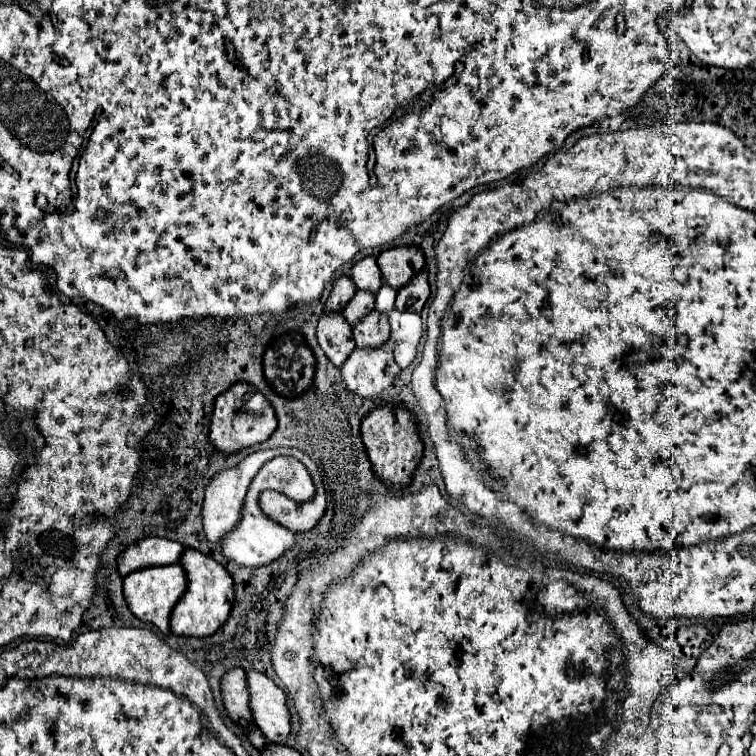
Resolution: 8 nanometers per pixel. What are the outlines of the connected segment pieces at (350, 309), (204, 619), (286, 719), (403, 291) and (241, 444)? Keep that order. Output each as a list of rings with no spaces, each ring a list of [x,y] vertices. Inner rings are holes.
[[[357,291],[357,295],[347,303],[347,307],[343,309],[345,319],[353,325],[359,319],[363,319],[367,313],[371,313],[375,307],[375,293],[367,293],[367,291]]]
[[[185,549],[179,563],[185,569],[189,585],[171,613],[171,631],[175,635],[185,637],[207,637],[227,621],[227,615],[233,605],[233,579],[229,577],[223,565],[195,549]]]
[[[247,671],[249,703],[255,725],[271,743],[287,743],[291,717],[285,703],[285,693],[263,673]]]
[[[423,269],[419,275],[415,275],[411,279],[411,283],[407,283],[405,287],[399,289],[397,293],[397,301],[395,301],[395,309],[399,311],[421,311],[427,297],[429,297],[429,281],[427,281],[427,269]]]
[[[239,381],[215,399],[215,411],[213,411],[213,419],[211,419],[209,439],[219,451],[225,451],[225,453],[241,451],[245,447],[251,447],[253,443],[265,441],[275,429],[277,429],[275,409],[267,401],[267,397],[261,391],[257,391],[255,387],[251,387],[249,383]]]

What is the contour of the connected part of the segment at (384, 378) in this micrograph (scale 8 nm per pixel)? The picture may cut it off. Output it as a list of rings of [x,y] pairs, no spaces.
[[[389,343],[373,349],[355,347],[341,365],[349,391],[375,401],[379,401],[381,393],[393,385],[393,379],[399,375],[399,371],[401,369],[393,361],[393,349]]]

